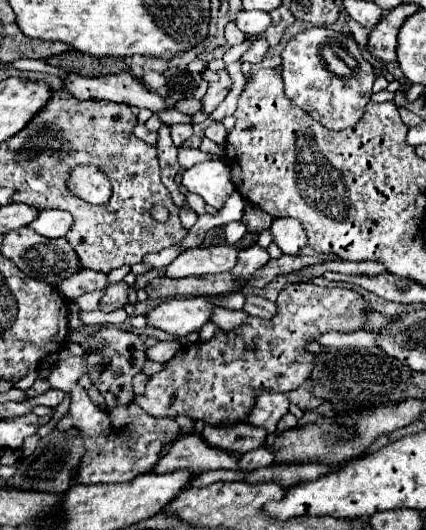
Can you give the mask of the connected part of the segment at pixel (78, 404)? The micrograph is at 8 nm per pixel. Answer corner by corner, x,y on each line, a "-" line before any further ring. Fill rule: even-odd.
69,357
67,361
57,361
51,375
47,377
51,387
71,393
69,413
61,421
55,423
55,429
75,427
75,429
79,429
79,435
85,441
85,453
79,461
73,483
83,483
83,485
121,483
121,481
131,481
137,475
149,473
159,461
159,451
181,435
181,427
173,419
151,417
135,403
121,405
115,409
99,409
87,397
85,389
81,385
77,385
77,379
81,375
85,375
83,359

